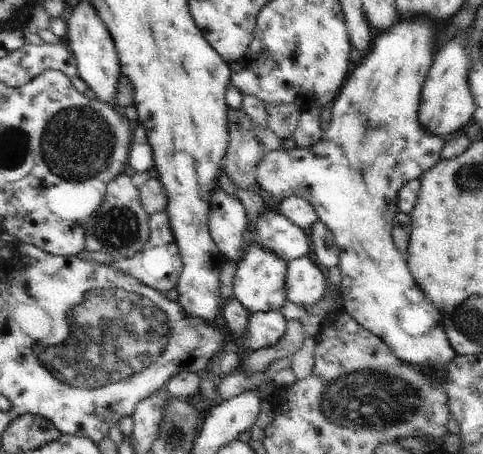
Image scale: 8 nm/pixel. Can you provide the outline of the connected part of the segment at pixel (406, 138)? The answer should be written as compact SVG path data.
M423 16L397 22L381 36L376 32L371 42L373 46L369 48L371 52L367 52L367 58L363 58L349 82L344 82L340 88L339 96L333 102L333 120L317 144L311 148L279 148L266 153L255 168L255 180L261 189L279 200L291 196L307 200L315 208L321 222L333 232L340 251L338 266L343 278L340 284L342 310L360 326L379 336L399 360L413 366L427 378L443 379L445 366L455 358L456 353L449 345L442 326L441 312L415 284L411 272L407 270L407 262L401 258L391 238L394 219L399 213L397 202L401 188L421 179L433 168L441 160L441 148L445 146L444 138L429 134L429 130L425 130L417 120L421 88L433 62L433 42L433 26L429 18Z

